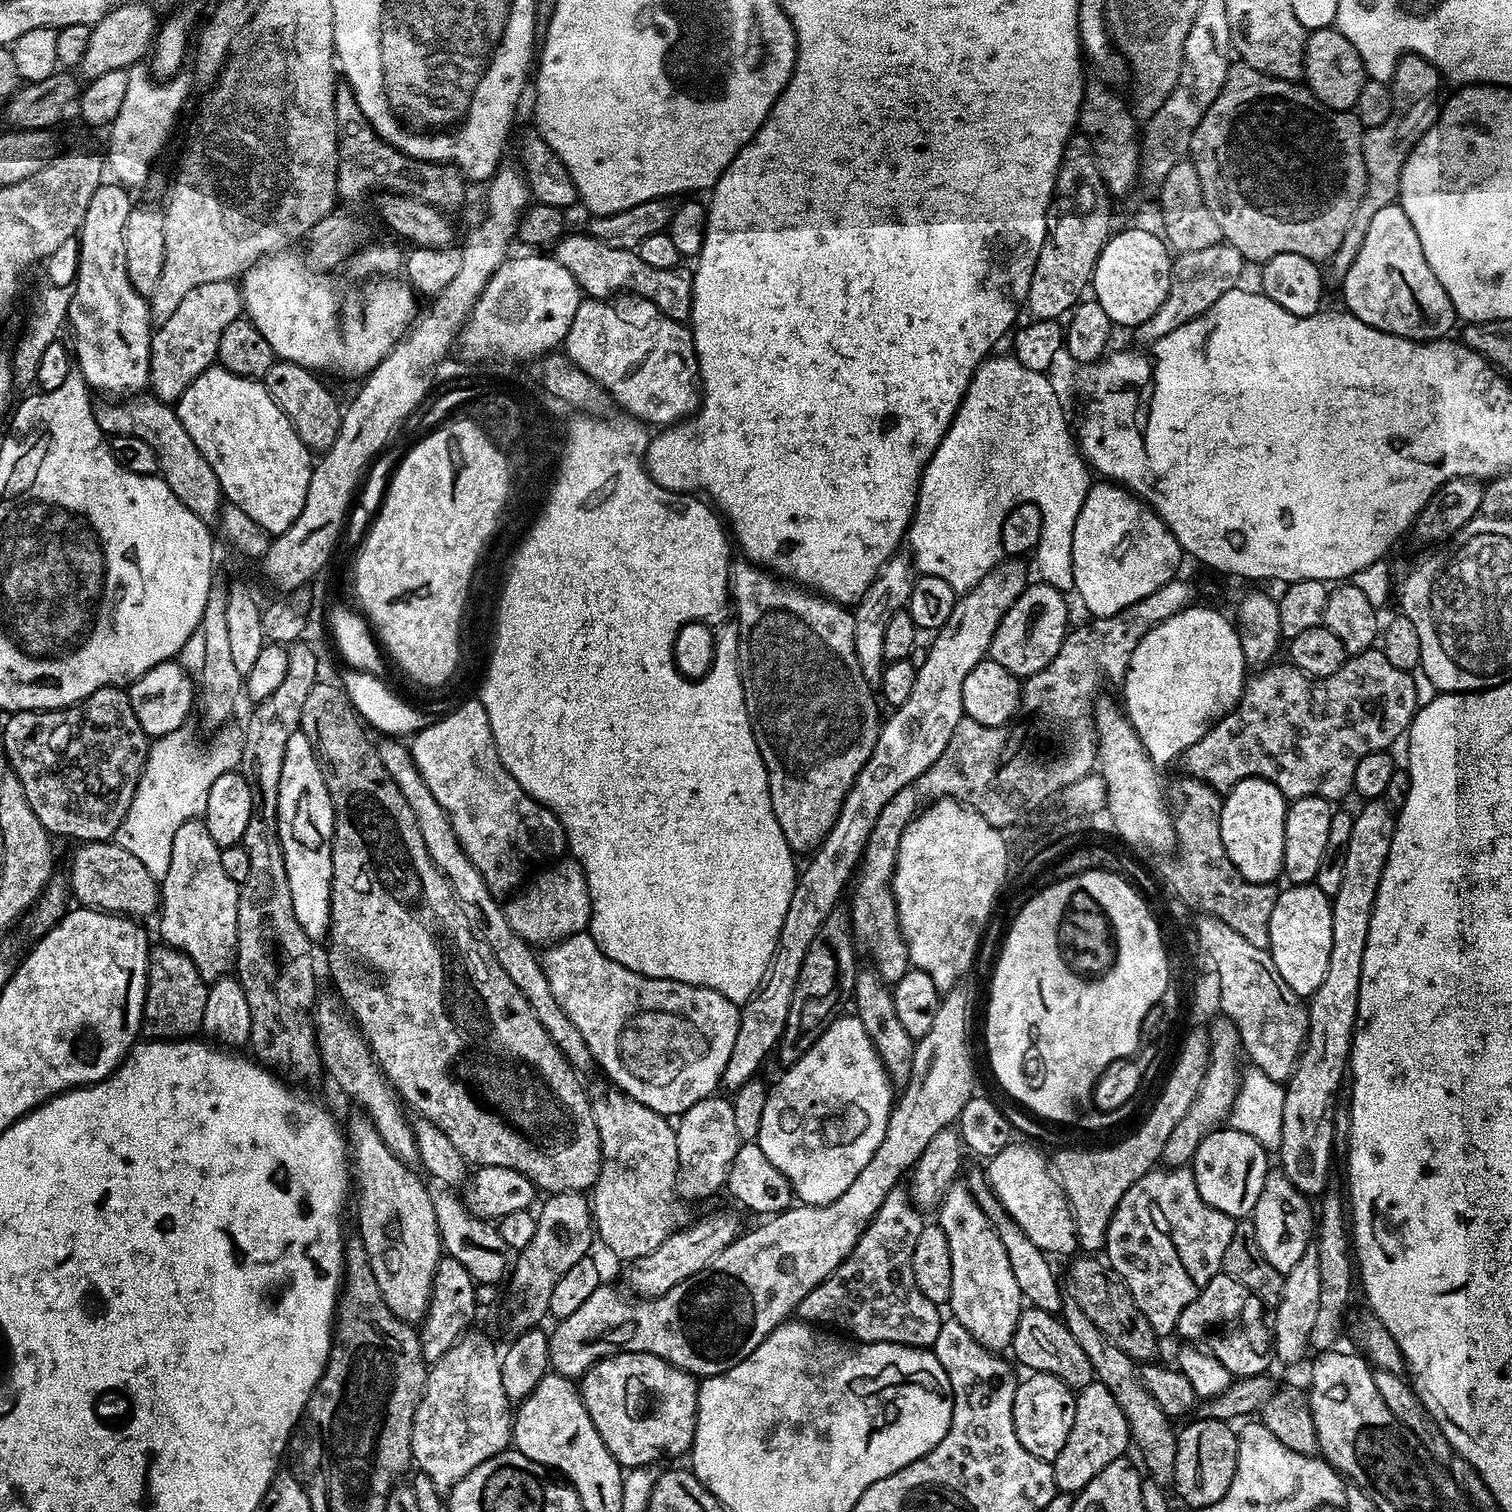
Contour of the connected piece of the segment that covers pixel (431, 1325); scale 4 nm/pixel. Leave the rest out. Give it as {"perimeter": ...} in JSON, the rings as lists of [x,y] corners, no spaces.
{"perimeter":[[[447,1254],[441,1255],[438,1266],[434,1270],[432,1297],[428,1303],[428,1313],[418,1328],[420,1352],[429,1365],[438,1362],[443,1354],[473,1327],[472,1319],[478,1312],[475,1298],[477,1287],[476,1279],[472,1277],[470,1270],[466,1270],[466,1266],[462,1266],[462,1262],[458,1262],[458,1258]]]}

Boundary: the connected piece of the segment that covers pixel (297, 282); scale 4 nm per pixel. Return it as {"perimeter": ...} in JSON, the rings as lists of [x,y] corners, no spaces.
{"perimeter":[[[292,250],[273,252],[244,271],[239,286],[247,319],[258,326],[258,330],[262,330],[262,338],[270,342],[281,360],[289,360],[320,374],[341,372],[344,376],[367,376],[374,370],[374,366],[378,366],[378,362],[382,362],[382,358],[386,358],[386,354],[390,354],[392,347],[404,337],[406,329],[417,319],[417,293],[403,279],[386,278],[380,283],[369,283],[372,285],[361,294],[360,304],[348,304],[344,308],[344,296],[339,286],[328,277],[331,275],[309,268],[305,257],[295,256],[294,253]]]}

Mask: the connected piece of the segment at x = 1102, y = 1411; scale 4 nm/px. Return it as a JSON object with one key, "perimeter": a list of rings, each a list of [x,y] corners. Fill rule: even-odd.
{"perimeter":[[[1087,1384],[1076,1392],[1074,1426],[1070,1426],[1066,1446],[1062,1446],[1058,1458],[1051,1461],[1057,1489],[1073,1494],[1080,1493],[1099,1472],[1110,1466],[1110,1462],[1121,1459],[1127,1453],[1124,1452],[1127,1448],[1130,1448],[1130,1437],[1122,1406],[1114,1402],[1114,1394],[1110,1394],[1104,1384]]]}

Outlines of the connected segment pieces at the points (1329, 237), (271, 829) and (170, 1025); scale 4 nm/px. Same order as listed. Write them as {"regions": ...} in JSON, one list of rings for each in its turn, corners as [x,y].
{"regions":[[[[1236,62],[1228,69],[1228,77],[1210,110],[1198,122],[1192,135],[1190,159],[1198,170],[1198,178],[1202,182],[1202,194],[1206,198],[1206,206],[1210,214],[1214,214],[1214,222],[1218,222],[1221,237],[1234,250],[1244,255],[1245,261],[1263,262],[1274,258],[1274,254],[1302,254],[1302,258],[1310,258],[1317,262],[1327,262],[1342,244],[1342,234],[1346,234],[1346,226],[1350,226],[1350,218],[1354,218],[1354,210],[1358,210],[1358,202],[1362,202],[1362,194],[1366,190],[1366,166],[1362,158],[1362,125],[1360,119],[1351,111],[1335,112],[1332,108],[1320,103],[1307,87],[1291,80],[1279,80],[1273,76],[1262,74],[1248,64]]],[[[297,642],[288,648],[288,661],[286,662],[286,674],[282,678],[280,685],[274,689],[274,694],[270,694],[270,698],[259,701],[255,705],[256,708],[248,716],[248,725],[243,725],[242,739],[240,741],[240,771],[246,778],[246,782],[250,786],[250,823],[246,826],[246,834],[243,838],[244,849],[246,855],[250,857],[250,878],[246,878],[246,882],[240,885],[240,897],[238,898],[238,946],[236,947],[236,963],[234,965],[235,975],[240,981],[242,990],[246,990],[246,1003],[250,1005],[250,1030],[252,1031],[252,1039],[250,1041],[251,1055],[255,1057],[259,1063],[265,1068],[277,1073],[292,1072],[292,1076],[296,1080],[312,1080],[316,1075],[321,1075],[322,1065],[320,1062],[320,1050],[316,1045],[316,1022],[314,1019],[314,1009],[318,999],[318,991],[316,992],[316,968],[312,965],[312,944],[313,941],[302,930],[302,926],[298,922],[298,918],[294,914],[294,898],[290,898],[290,882],[286,878],[286,862],[282,854],[282,846],[280,845],[280,835],[278,834],[278,782],[282,778],[282,758],[286,754],[286,741],[290,738],[290,734],[294,734],[300,727],[300,719],[302,718],[302,705],[306,703],[306,694],[310,694],[310,690],[318,682],[316,671],[319,670],[320,664],[316,661],[316,652],[310,645],[305,642]]],[[[163,942],[148,949],[148,984],[144,987],[142,1032],[149,1040],[192,1038],[202,1029],[208,984],[198,974],[198,966],[176,948]]]]}

